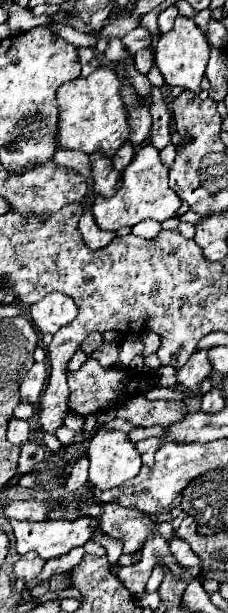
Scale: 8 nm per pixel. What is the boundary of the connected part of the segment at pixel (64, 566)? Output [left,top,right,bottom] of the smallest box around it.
[35,547,85,583]

